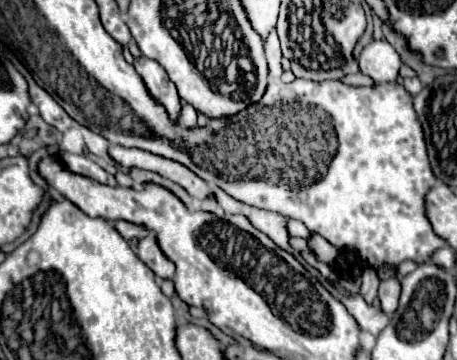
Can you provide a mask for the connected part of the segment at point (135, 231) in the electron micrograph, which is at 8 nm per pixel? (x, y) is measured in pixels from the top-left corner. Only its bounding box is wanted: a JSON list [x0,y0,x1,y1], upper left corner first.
[114,222,148,240]

